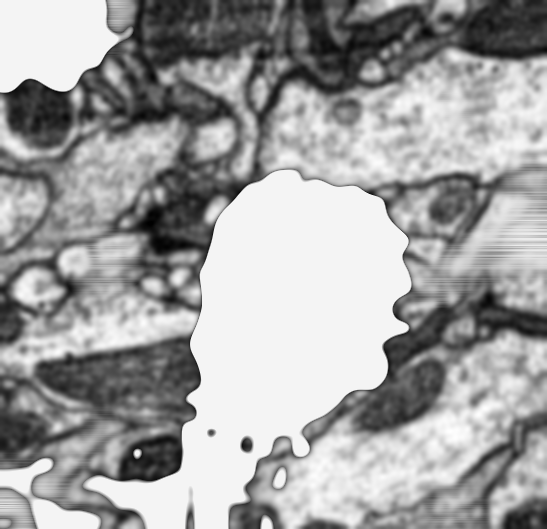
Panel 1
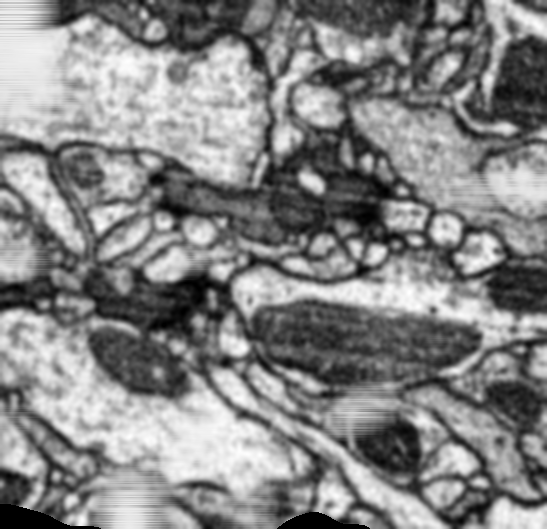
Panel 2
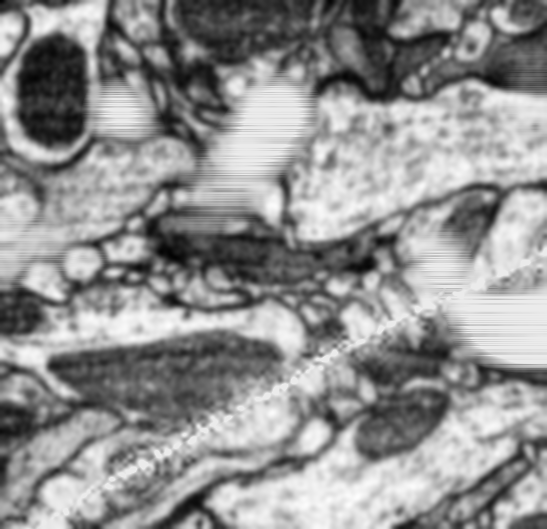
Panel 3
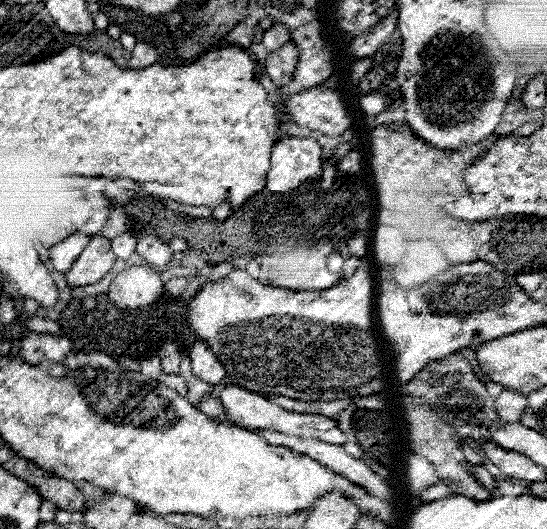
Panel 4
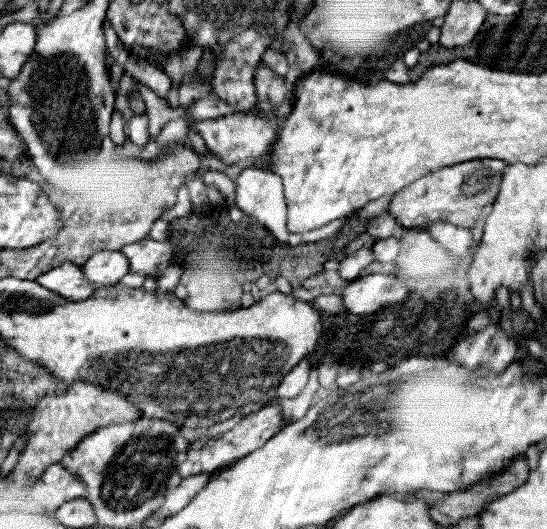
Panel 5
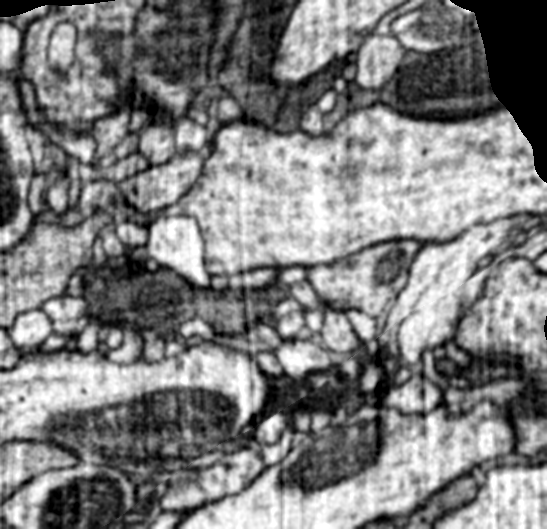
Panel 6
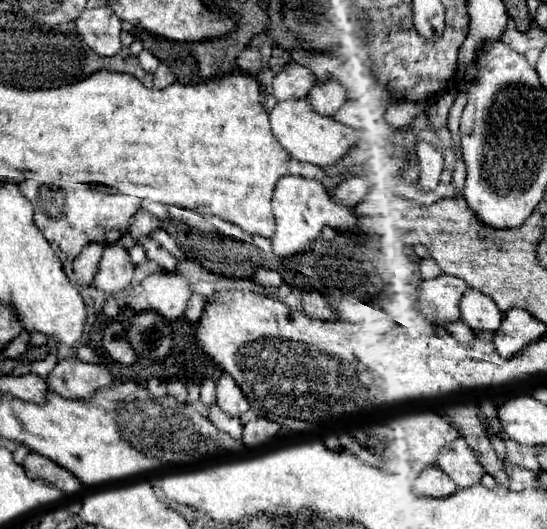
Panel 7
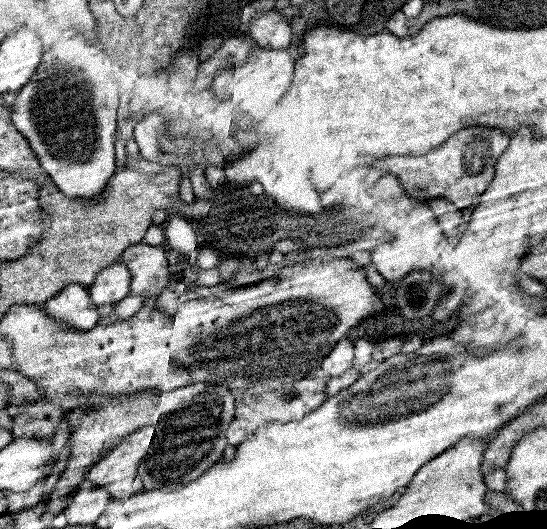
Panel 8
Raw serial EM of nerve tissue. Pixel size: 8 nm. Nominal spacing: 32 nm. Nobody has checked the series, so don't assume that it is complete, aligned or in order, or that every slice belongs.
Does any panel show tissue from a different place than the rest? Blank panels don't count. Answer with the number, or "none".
none

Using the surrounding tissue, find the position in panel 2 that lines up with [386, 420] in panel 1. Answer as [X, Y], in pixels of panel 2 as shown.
[146, 379]

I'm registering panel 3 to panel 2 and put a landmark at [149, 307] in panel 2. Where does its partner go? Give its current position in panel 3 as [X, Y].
[389, 357]

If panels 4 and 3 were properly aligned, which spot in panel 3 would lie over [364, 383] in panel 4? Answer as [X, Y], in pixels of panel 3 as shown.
[151, 409]

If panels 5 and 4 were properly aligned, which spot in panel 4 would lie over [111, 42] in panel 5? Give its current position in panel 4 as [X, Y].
[391, 24]

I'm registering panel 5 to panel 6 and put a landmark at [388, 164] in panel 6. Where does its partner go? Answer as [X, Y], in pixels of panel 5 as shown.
[468, 102]

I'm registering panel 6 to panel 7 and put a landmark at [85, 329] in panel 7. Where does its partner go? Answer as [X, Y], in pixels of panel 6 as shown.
[398, 355]

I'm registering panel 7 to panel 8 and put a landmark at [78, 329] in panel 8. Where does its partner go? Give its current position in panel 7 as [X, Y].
[517, 357]

